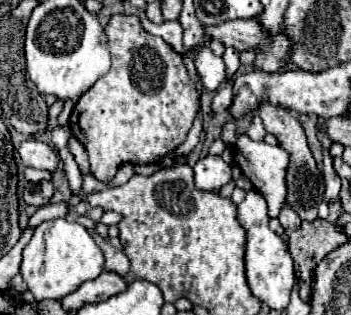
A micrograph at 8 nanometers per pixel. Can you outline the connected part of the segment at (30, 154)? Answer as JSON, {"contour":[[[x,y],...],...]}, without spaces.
{"contour":[[[28,139],[20,145],[18,149],[20,159],[24,161],[26,167],[32,169],[48,169],[48,171],[56,171],[60,157],[56,153],[56,149],[44,141],[38,139]]]}

